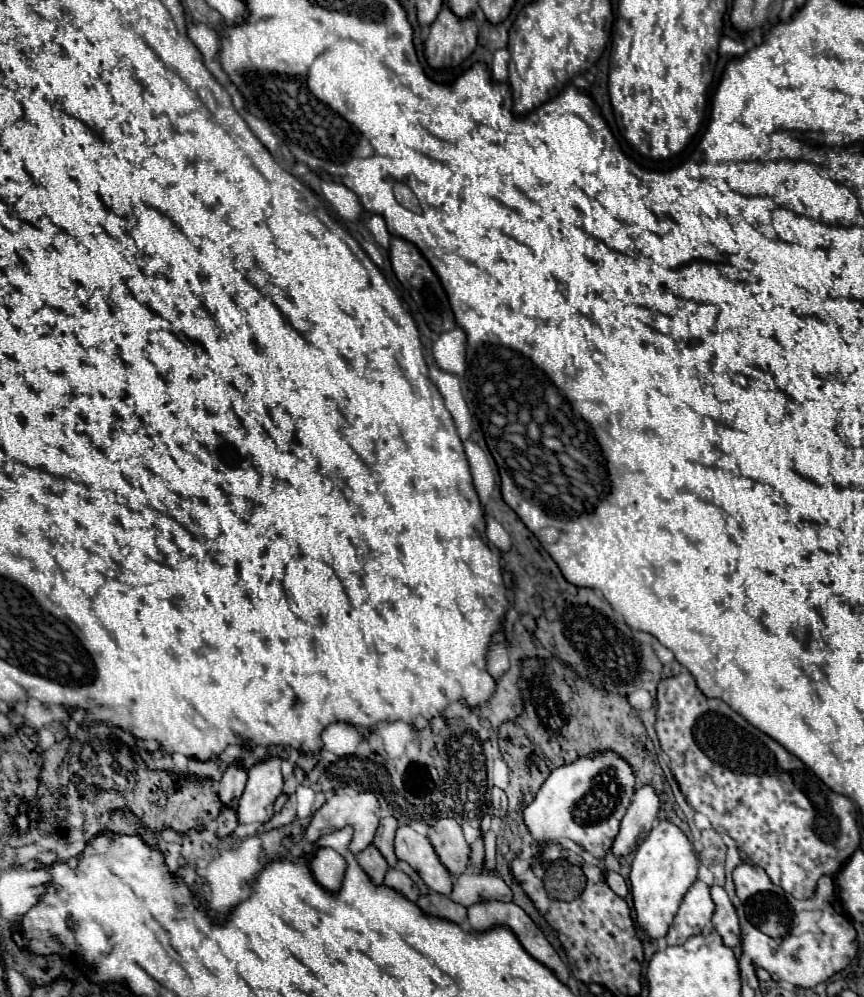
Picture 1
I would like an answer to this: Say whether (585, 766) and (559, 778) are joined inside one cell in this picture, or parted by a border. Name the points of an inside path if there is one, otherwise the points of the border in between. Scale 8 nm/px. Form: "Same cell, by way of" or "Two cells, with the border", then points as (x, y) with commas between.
Same cell, by way of (572, 775)

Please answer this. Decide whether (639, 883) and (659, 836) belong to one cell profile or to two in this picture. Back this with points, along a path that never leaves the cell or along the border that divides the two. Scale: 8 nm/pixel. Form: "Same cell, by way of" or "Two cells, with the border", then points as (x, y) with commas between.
Same cell, by way of (650, 878), (653, 842)

